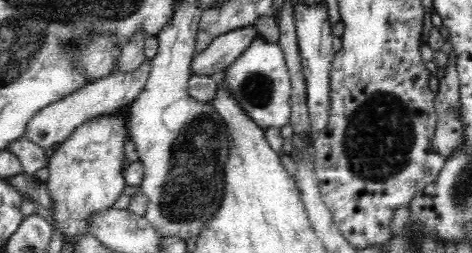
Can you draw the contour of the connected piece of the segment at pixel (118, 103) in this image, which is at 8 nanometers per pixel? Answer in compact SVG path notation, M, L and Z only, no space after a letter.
M146 58L142 65L139 65L134 71L126 73L119 70L110 71L110 75L88 83L88 85L72 92L68 98L44 107L28 122L27 134L24 135L24 138L32 141L44 151L51 152L53 147L62 144L86 120L92 120L94 117L108 112L127 109L144 89L151 67L152 60Z

